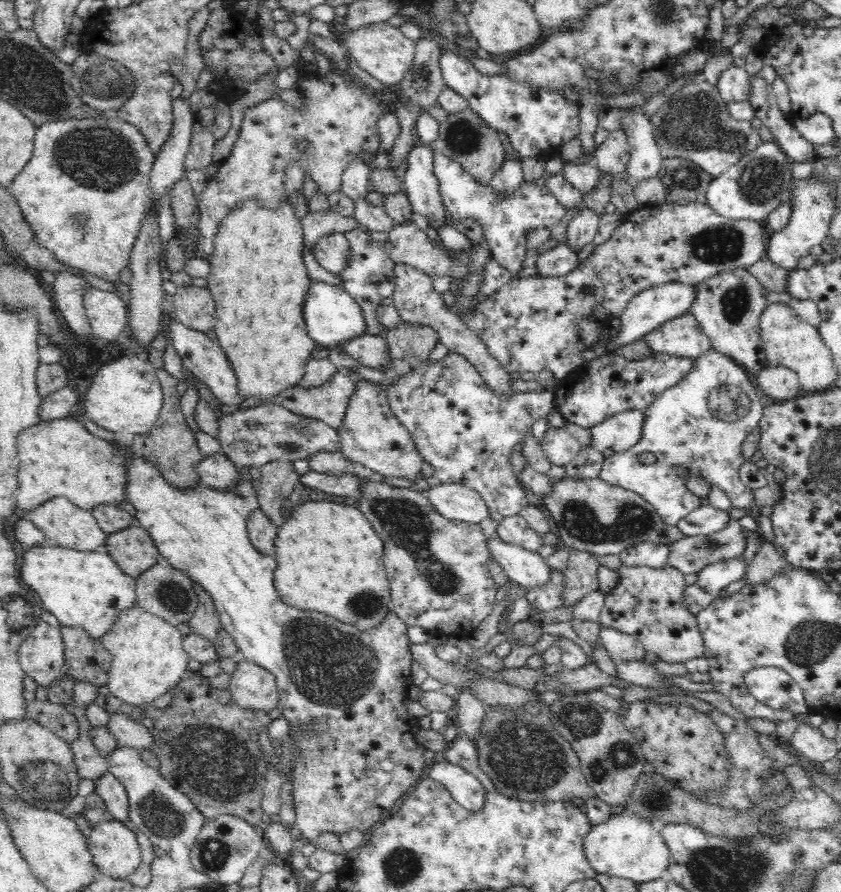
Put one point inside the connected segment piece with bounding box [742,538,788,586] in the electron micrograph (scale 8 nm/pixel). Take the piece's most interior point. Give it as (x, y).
(767, 562)

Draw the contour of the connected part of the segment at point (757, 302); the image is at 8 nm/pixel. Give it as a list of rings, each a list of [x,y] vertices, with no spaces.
[[[746,268],[720,272],[718,276],[700,284],[696,290],[696,300],[690,312],[696,316],[704,334],[708,334],[712,350],[732,358],[756,378],[756,374],[770,366],[760,338],[760,316],[770,306],[766,300],[768,290]]]

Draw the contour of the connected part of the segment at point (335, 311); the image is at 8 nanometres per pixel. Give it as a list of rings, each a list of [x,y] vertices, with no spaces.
[[[318,280],[310,282],[304,300],[304,320],[306,320],[308,334],[318,342],[320,348],[338,348],[338,344],[356,338],[360,334],[366,334],[366,320],[362,308],[342,286],[328,284],[328,282],[318,282]]]

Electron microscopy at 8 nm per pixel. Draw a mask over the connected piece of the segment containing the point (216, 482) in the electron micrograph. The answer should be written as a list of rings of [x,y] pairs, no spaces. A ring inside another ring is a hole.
[[[220,452],[214,456],[204,456],[200,462],[194,464],[194,474],[200,478],[202,484],[216,488],[216,490],[226,490],[240,482],[238,468],[232,466],[232,462]]]

